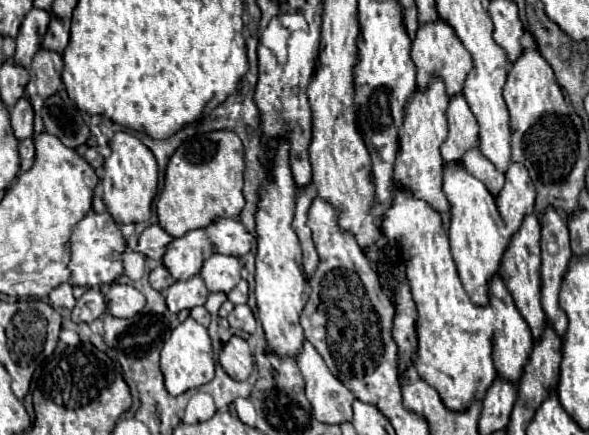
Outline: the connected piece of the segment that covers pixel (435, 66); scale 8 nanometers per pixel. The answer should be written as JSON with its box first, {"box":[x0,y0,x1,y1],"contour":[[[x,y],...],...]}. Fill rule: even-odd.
{"box":[412,18,472,96],"contour":[[[438,18],[432,24],[420,24],[416,38],[412,42],[412,62],[418,68],[418,88],[424,90],[428,86],[428,80],[432,74],[442,76],[444,84],[446,84],[446,92],[448,96],[460,94],[464,80],[468,76],[468,72],[472,70],[472,56],[470,52],[460,44],[460,38],[456,36],[456,32],[452,30],[452,26]]]}

